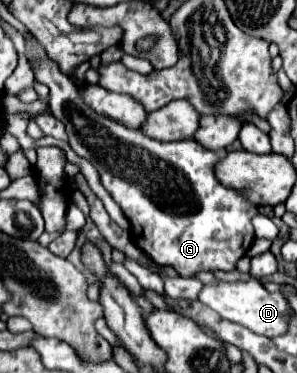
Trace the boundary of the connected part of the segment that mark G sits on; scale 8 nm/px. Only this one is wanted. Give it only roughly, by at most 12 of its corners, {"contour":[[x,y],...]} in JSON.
{"contour":[[34,36],[26,58],[156,264],[236,270],[258,208],[218,154],[84,106]]}

